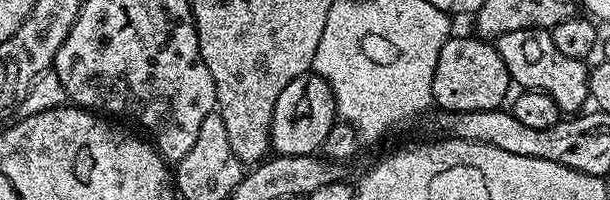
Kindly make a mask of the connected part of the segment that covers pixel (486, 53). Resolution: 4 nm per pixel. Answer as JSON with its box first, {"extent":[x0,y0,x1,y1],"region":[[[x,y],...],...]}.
{"extent":[431,36,511,112],"region":[[[472,36],[473,38],[452,38],[446,37],[440,43],[437,51],[437,63],[435,64],[435,72],[433,73],[433,89],[431,98],[434,103],[437,102],[445,112],[475,112],[476,110],[495,110],[502,105],[501,102],[505,97],[508,99],[509,86],[511,87],[511,79],[507,72],[507,64],[503,64],[503,56],[499,56],[496,45],[492,41],[486,40],[480,36]]]}

